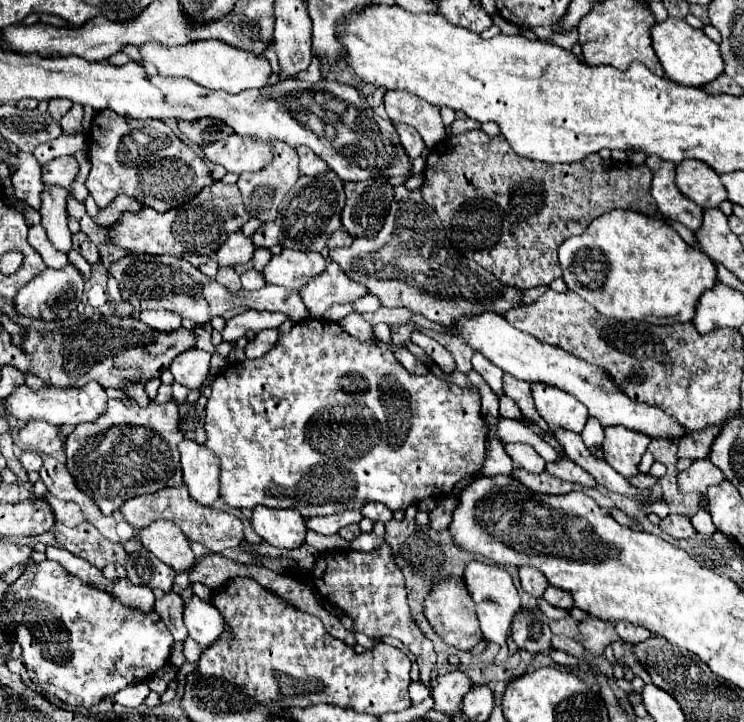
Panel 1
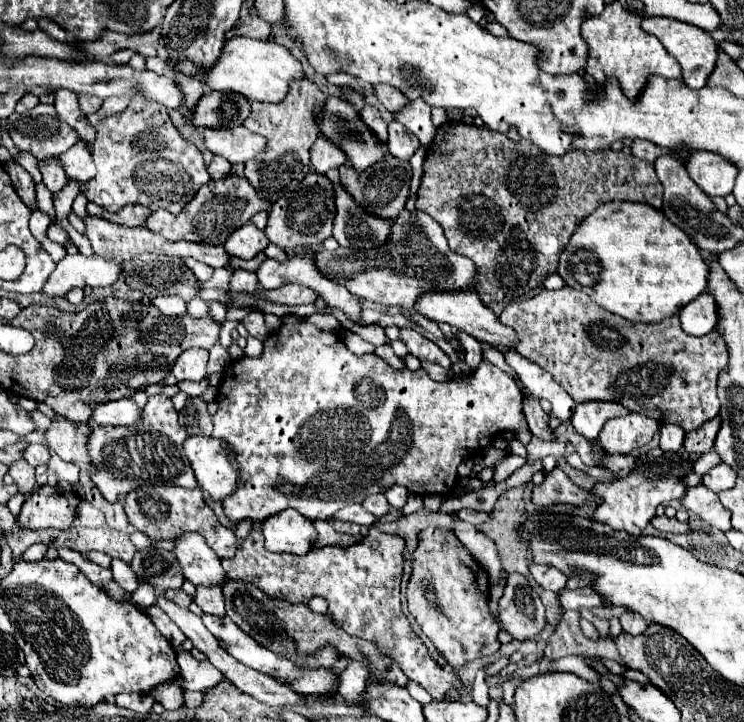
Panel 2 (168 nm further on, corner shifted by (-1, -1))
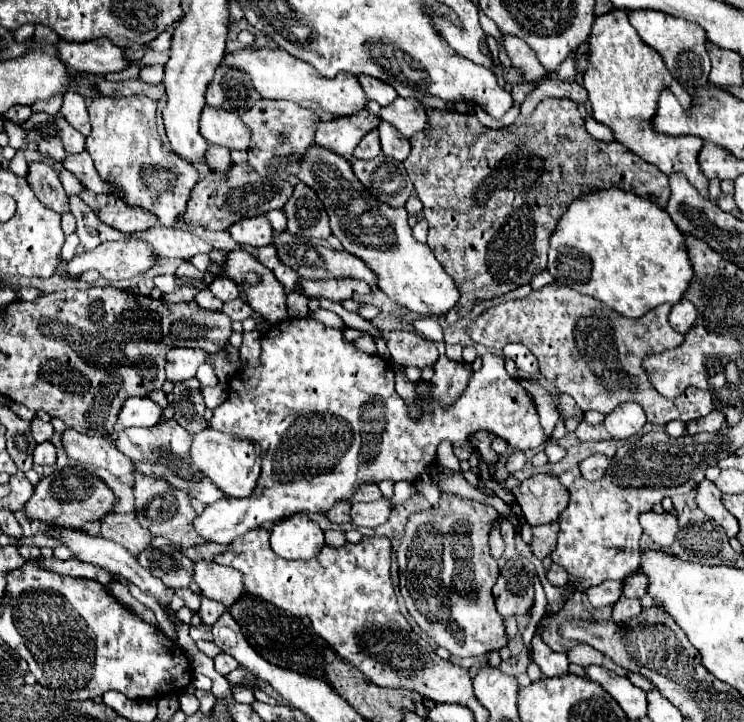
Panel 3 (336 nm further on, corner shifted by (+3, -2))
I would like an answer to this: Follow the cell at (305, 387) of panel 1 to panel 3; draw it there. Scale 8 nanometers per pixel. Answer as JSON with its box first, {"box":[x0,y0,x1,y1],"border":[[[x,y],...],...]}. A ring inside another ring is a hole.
{"box":[194,318,550,544],"border":[[[286,318],[286,322],[278,322],[278,326],[272,326],[270,330],[266,330],[264,338],[262,338],[262,356],[260,356],[260,366],[258,368],[250,368],[250,366],[242,366],[238,370],[238,374],[230,380],[230,392],[228,392],[228,400],[218,406],[214,410],[214,416],[212,416],[212,422],[210,426],[214,430],[220,430],[220,432],[228,432],[228,434],[236,434],[240,438],[248,438],[248,440],[256,440],[262,448],[262,476],[258,480],[258,486],[254,490],[254,494],[250,498],[228,498],[228,500],[218,500],[216,504],[212,506],[206,506],[204,512],[200,516],[194,518],[194,528],[196,532],[206,538],[208,542],[216,542],[216,544],[228,544],[232,540],[236,540],[238,536],[242,536],[244,532],[252,530],[252,528],[258,528],[262,526],[264,522],[270,522],[270,520],[278,520],[278,518],[284,518],[284,516],[292,516],[296,512],[326,512],[334,506],[334,502],[338,500],[350,500],[352,494],[362,486],[362,484],[378,484],[380,480],[384,478],[392,478],[394,482],[398,480],[416,480],[424,468],[432,466],[434,464],[434,456],[436,456],[436,448],[440,444],[440,440],[450,440],[450,442],[462,442],[466,438],[470,438],[474,432],[478,430],[490,430],[494,432],[496,436],[504,438],[514,450],[532,450],[532,448],[538,448],[542,446],[544,442],[548,442],[550,438],[544,434],[542,426],[540,426],[540,418],[538,418],[538,412],[528,396],[528,392],[506,372],[504,368],[504,358],[502,356],[496,356],[496,354],[484,354],[482,356],[482,370],[474,372],[470,382],[468,382],[468,388],[464,390],[464,394],[456,400],[456,404],[450,408],[450,410],[442,410],[438,404],[434,404],[434,400],[430,398],[428,394],[430,390],[430,384],[428,382],[420,382],[416,386],[416,394],[420,398],[426,398],[432,406],[434,406],[434,414],[424,414],[420,420],[412,420],[408,416],[408,410],[406,410],[406,404],[402,402],[402,398],[396,394],[394,390],[394,372],[392,372],[392,364],[380,356],[368,356],[366,352],[358,350],[354,346],[354,342],[346,340],[344,334],[342,334],[342,328],[332,328],[332,326],[324,326],[322,322],[316,322],[314,318]]]}

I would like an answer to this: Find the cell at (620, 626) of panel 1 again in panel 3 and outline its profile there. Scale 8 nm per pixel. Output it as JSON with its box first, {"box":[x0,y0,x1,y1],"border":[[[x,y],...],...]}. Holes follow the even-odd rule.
{"box":[612,596,642,622],"border":[[[620,596],[618,602],[614,604],[614,612],[612,612],[612,618],[616,622],[626,622],[628,618],[634,618],[642,612],[642,604],[640,604],[640,598],[626,598],[626,596]]]}

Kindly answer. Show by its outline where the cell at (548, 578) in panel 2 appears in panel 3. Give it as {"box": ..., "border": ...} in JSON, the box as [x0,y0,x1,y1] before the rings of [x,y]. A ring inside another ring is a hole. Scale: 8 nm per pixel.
{"box":[548,564,568,586],"border":[[[552,564],[552,568],[548,570],[548,580],[554,584],[554,586],[564,586],[564,584],[568,584],[568,574],[566,574],[566,570],[562,568],[562,566],[558,566],[558,564]]]}

